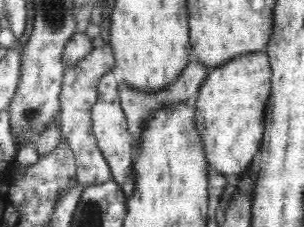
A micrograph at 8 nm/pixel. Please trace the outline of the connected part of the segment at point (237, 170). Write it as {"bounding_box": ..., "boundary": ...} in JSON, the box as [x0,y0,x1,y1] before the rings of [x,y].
{"bounding_box":[195,50,272,179],"boundary":[[[264,50],[241,54],[205,76],[195,101],[195,125],[209,165],[237,179],[250,169],[265,129],[266,105],[271,89],[272,69]]]}

